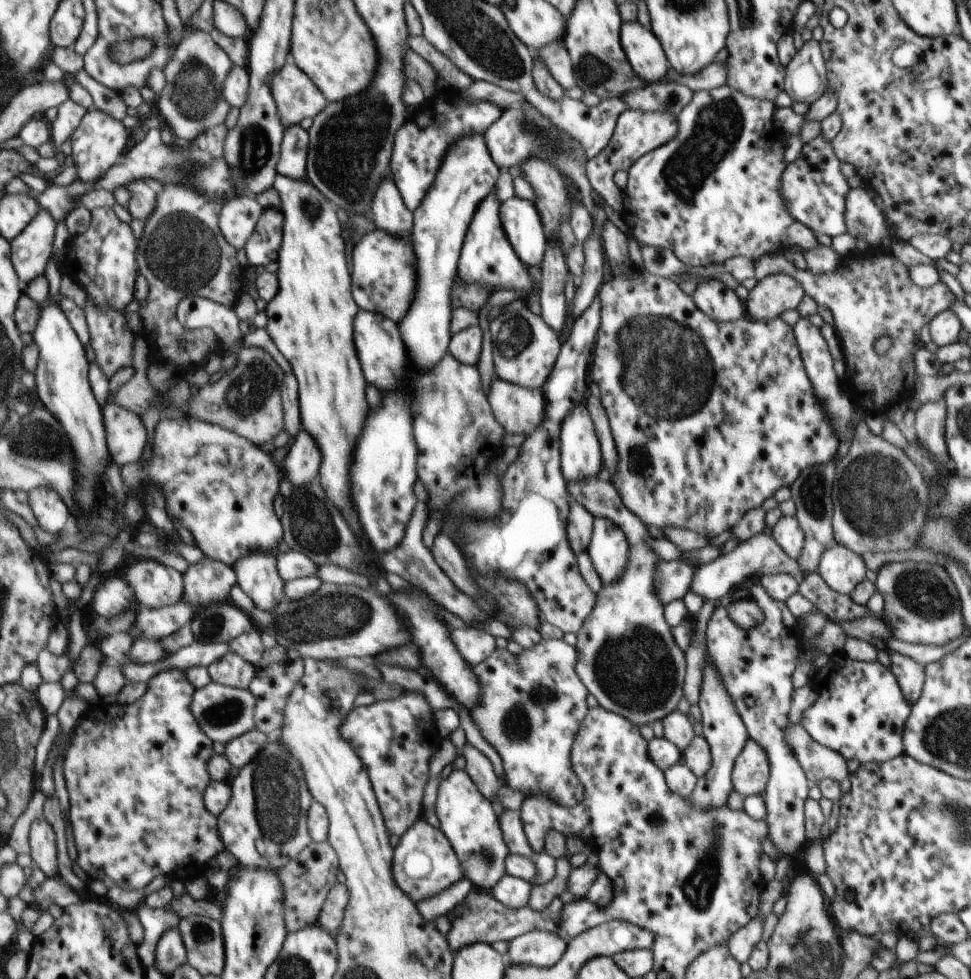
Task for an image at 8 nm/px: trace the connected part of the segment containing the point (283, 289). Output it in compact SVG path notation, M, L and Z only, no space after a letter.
M277 174L273 188L280 195L279 210L283 215L281 246L278 250L278 291L276 297L268 302L266 315L268 326L265 330L282 356L290 362L300 392L300 416L302 426L310 432L320 450L322 450L322 466L320 466L320 482L326 490L328 498L342 510L354 532L360 532L356 512L352 510L348 498L348 464L352 458L352 448L362 430L364 418L368 414L368 402L364 398L366 380L360 372L360 364L356 358L354 342L352 342L352 318L358 312L358 306L350 294L350 272L346 264L346 244L342 240L343 226L334 207L310 182L304 179L292 179Z

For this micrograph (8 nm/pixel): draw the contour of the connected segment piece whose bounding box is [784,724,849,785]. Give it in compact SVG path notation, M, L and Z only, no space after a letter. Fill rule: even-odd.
M788 724L784 738L811 785L820 779L830 779L840 783L849 776L847 760L835 750L812 740L801 724Z

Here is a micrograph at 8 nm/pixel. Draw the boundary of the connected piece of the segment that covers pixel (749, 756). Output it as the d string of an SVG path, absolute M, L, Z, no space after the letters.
M749 738L732 769L732 786L743 798L765 792L770 780L770 762L760 744Z

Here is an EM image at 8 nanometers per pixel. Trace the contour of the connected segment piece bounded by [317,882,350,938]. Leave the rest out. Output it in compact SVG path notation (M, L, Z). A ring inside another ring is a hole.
M337 882L334 888L328 890L317 922L328 931L328 934L332 935L332 938L336 938L340 932L348 902L350 902L350 892L345 884Z

